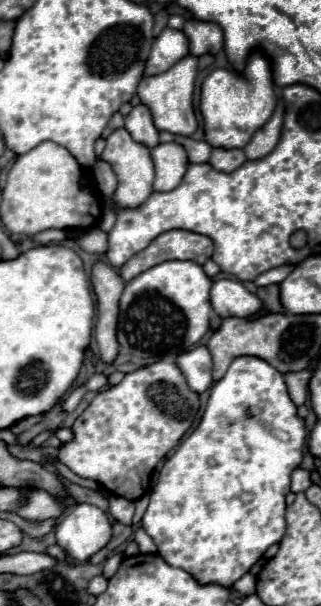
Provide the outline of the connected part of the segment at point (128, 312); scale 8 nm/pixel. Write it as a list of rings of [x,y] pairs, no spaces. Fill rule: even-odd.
[[[168,260],[138,274],[126,284],[120,298],[120,346],[128,354],[142,358],[192,350],[210,328],[210,286],[212,280],[192,260]]]

